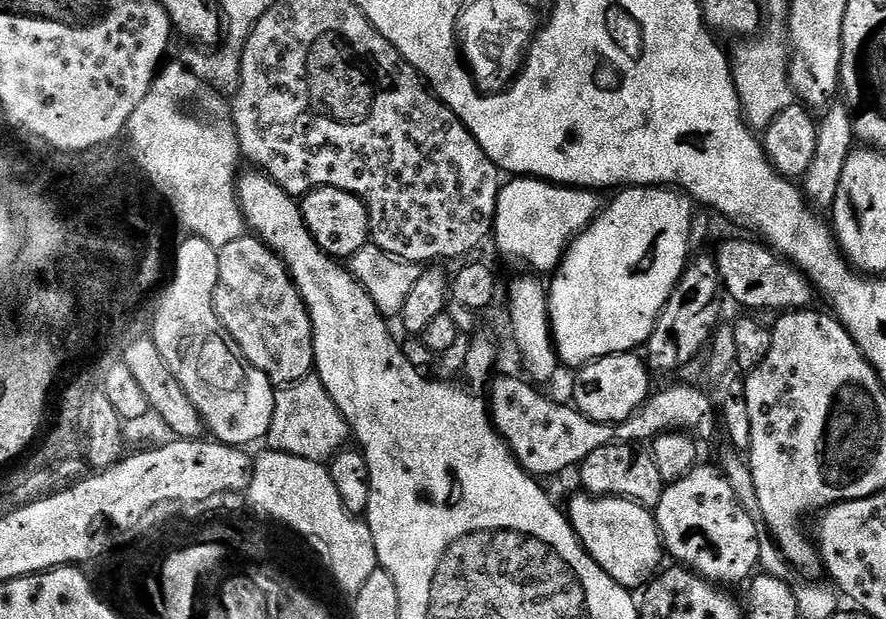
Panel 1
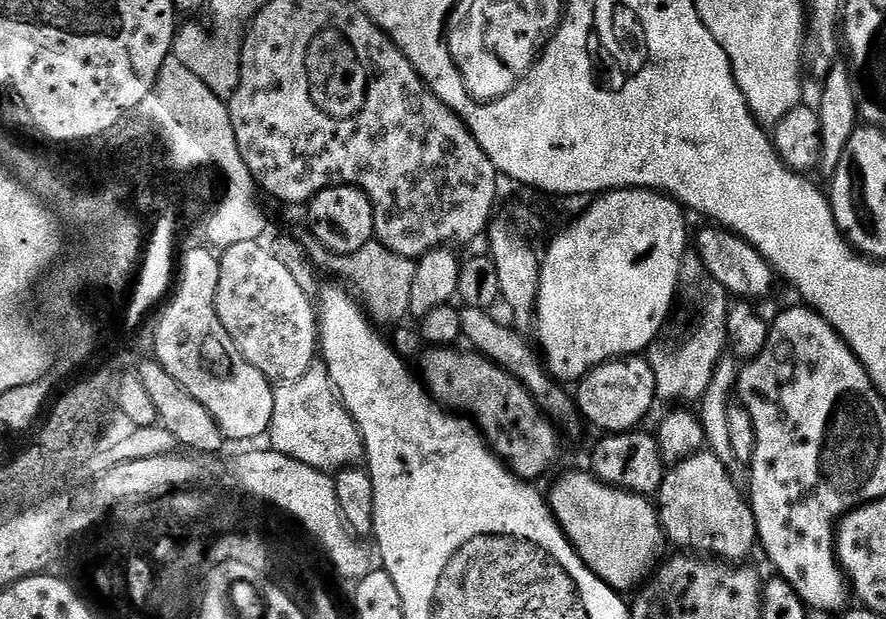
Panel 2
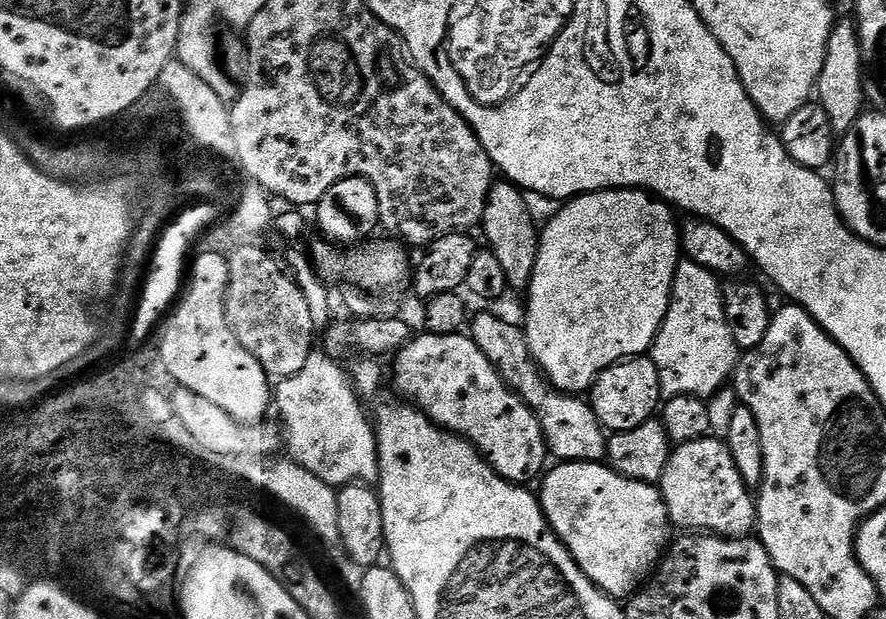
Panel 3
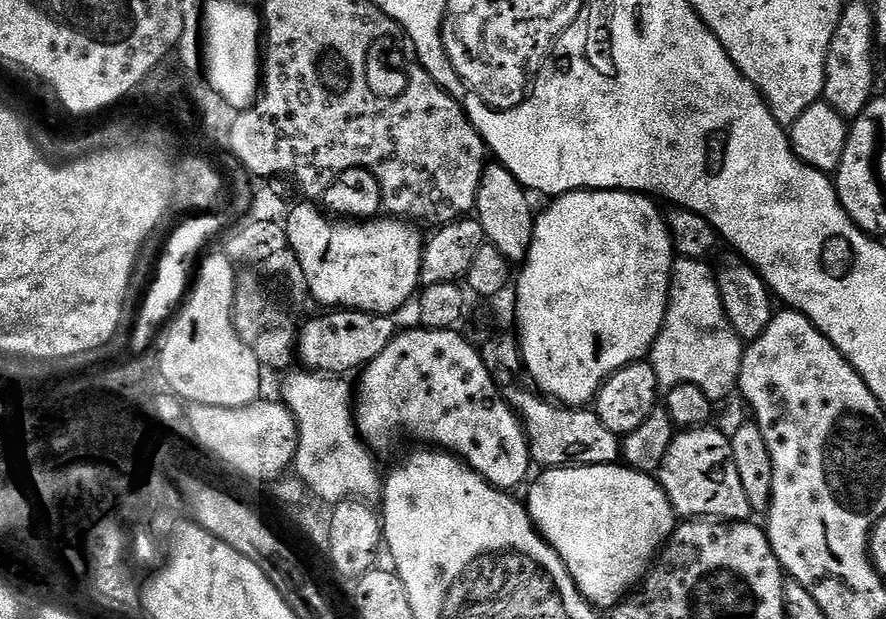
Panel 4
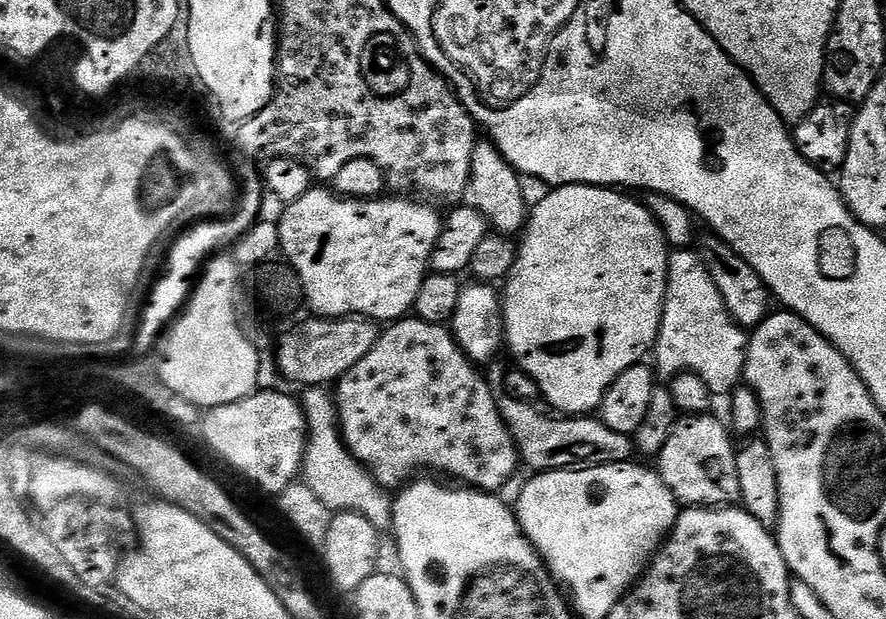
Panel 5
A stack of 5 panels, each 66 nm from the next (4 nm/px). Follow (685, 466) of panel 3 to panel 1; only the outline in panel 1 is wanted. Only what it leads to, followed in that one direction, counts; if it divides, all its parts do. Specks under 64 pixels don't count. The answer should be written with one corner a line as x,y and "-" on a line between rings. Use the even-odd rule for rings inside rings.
698,466
690,470
686,478
678,478
674,483
667,485
658,506
654,509
664,551
669,557
672,555
676,559
673,561
677,565
689,568
691,572
717,586
740,583
743,585
757,571
760,562
758,533
754,530
753,522
750,522
746,512
738,504
723,471
719,467
704,467

